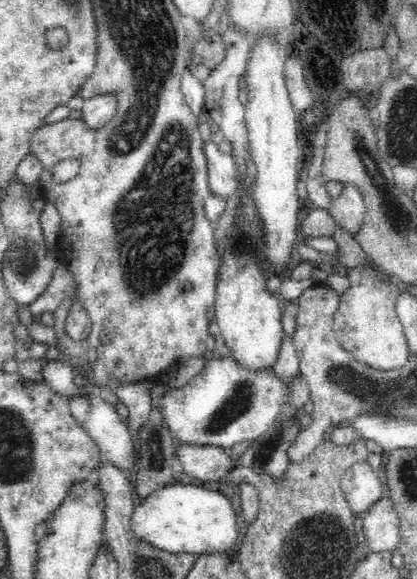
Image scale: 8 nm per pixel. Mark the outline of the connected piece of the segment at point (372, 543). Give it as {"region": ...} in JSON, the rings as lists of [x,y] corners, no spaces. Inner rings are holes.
{"region":[[[389,497],[381,498],[362,514],[363,534],[369,550],[390,561],[400,541],[400,521],[391,500]]]}

